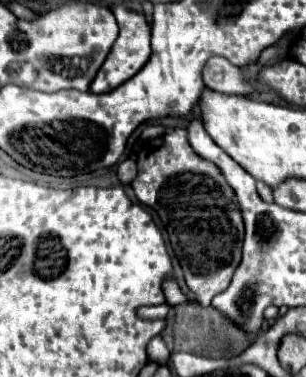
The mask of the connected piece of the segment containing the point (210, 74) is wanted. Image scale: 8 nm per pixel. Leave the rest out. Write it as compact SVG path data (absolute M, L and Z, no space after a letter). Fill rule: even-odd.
M212 57L206 67L204 67L204 83L206 87L220 91L220 93L236 93L236 95L244 95L244 93L252 93L252 85L246 83L246 79L242 77L240 69L236 65L232 65L230 61L226 61L224 57Z

